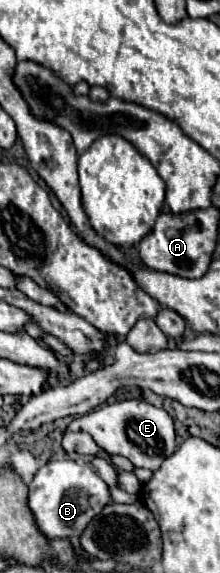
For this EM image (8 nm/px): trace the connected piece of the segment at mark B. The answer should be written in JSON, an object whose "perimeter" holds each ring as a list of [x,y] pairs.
{"perimeter":[[[51,460],[35,474],[29,484],[29,508],[35,514],[39,530],[47,538],[81,536],[85,526],[109,504],[109,488],[89,464],[77,464],[73,460]]]}

